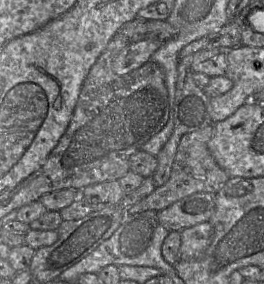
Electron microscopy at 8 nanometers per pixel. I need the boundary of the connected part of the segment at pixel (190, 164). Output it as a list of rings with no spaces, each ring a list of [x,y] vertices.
[[[213,125],[183,135],[177,148],[168,181],[160,187],[156,187],[153,192],[141,201],[128,207],[128,214],[136,214],[148,210],[159,212],[178,200],[195,193],[216,194],[230,177],[217,164],[208,149],[208,143],[212,137]]]

